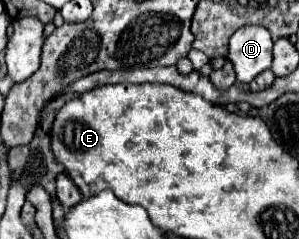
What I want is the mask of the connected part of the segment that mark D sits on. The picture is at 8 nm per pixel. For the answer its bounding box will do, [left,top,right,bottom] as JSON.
[228,25,272,83]

